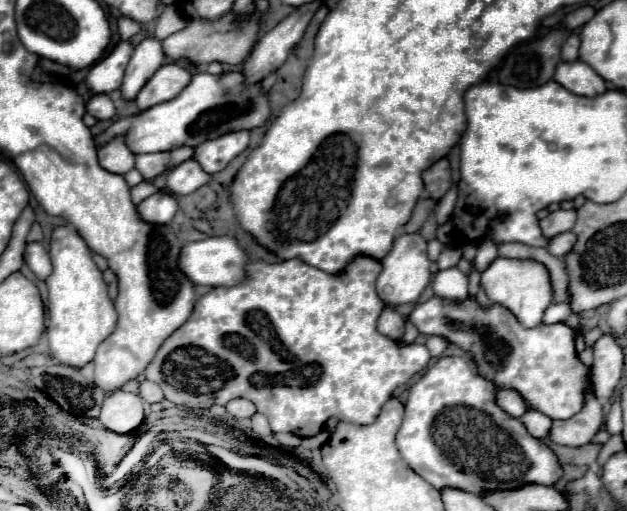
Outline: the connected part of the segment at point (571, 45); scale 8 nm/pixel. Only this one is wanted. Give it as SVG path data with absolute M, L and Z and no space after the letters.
M571 34L561 48L561 60L563 62L575 62L577 54L579 54L579 36Z

